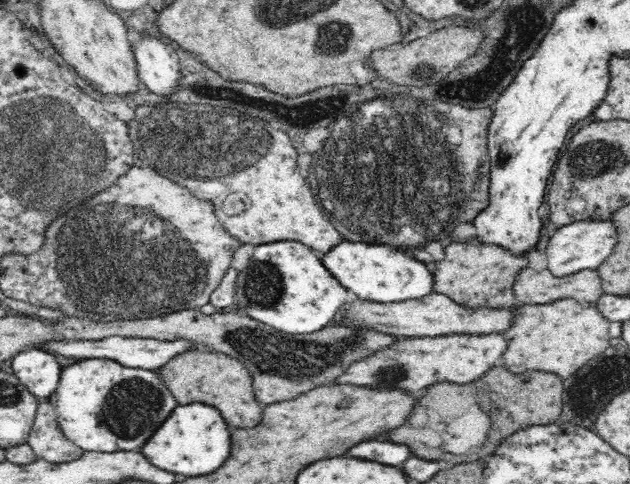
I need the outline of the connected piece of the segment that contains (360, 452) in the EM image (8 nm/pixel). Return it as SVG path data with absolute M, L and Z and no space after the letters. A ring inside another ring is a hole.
M362 441L348 451L348 457L378 461L390 467L398 467L410 455L408 455L408 449L402 449L402 445L394 445L386 441Z

